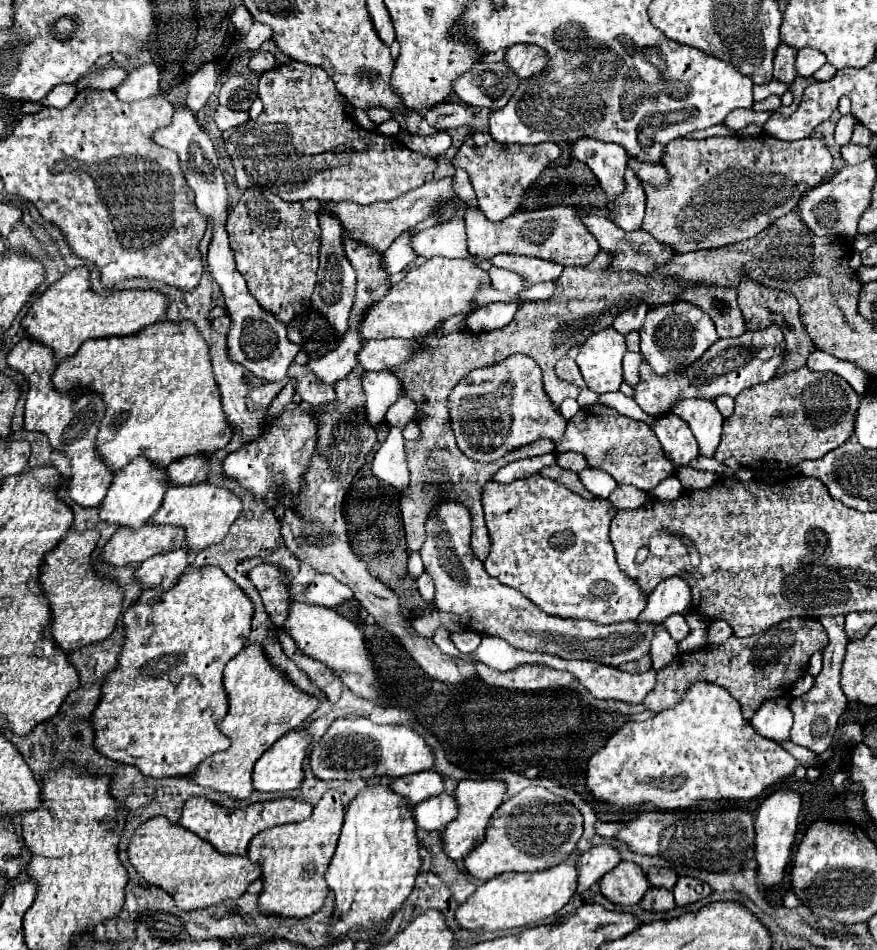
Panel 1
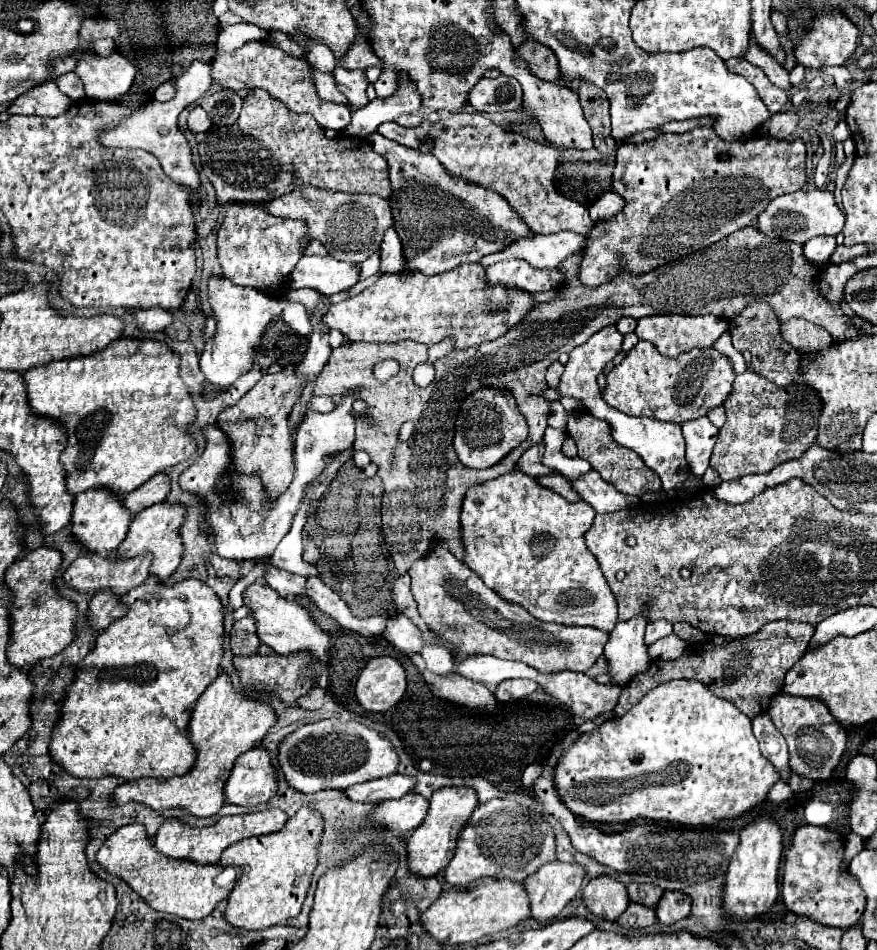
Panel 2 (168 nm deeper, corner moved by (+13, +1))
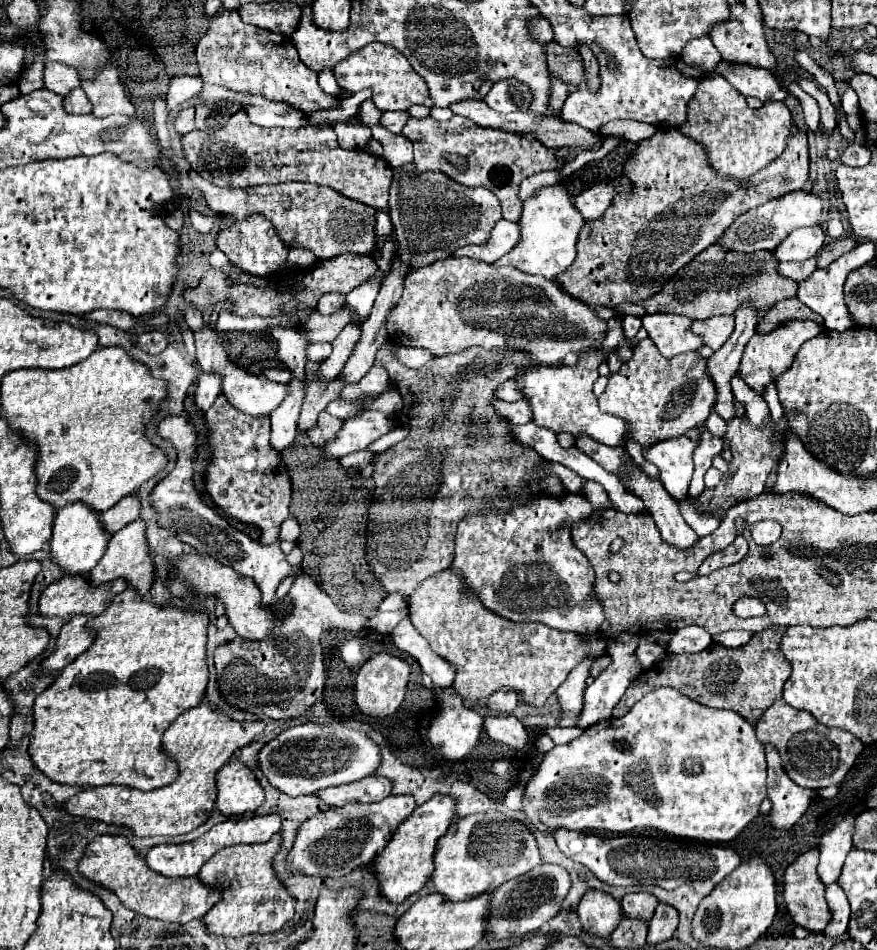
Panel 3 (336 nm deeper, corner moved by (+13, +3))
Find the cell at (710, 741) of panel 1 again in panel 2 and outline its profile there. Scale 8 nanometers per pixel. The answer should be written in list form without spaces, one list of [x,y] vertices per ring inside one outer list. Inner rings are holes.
[[[688,679],[668,681],[668,683],[662,683],[660,687],[648,691],[642,697],[642,701],[638,705],[634,705],[624,717],[608,719],[606,723],[602,723],[594,731],[580,735],[558,757],[558,761],[554,765],[554,789],[558,791],[558,797],[562,799],[562,803],[576,817],[586,819],[586,821],[598,821],[598,823],[628,823],[628,821],[634,821],[638,817],[644,817],[644,819],[652,819],[652,821],[668,821],[668,823],[678,823],[678,825],[686,825],[686,827],[714,827],[714,825],[718,825],[718,821],[736,819],[736,817],[744,815],[746,811],[750,811],[752,807],[756,807],[758,803],[762,803],[766,799],[766,793],[770,791],[770,787],[776,781],[778,781],[776,769],[760,753],[758,741],[752,735],[752,721],[750,721],[750,717],[744,715],[742,711],[738,711],[738,707],[734,707],[730,701],[712,695],[708,691],[708,687],[704,687],[702,683],[688,681]]]

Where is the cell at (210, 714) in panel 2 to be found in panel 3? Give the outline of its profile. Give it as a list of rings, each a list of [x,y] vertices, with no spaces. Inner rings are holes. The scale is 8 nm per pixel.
[[[210,701],[184,711],[164,733],[164,749],[178,759],[180,775],[170,785],[154,791],[140,791],[121,786],[88,787],[74,795],[68,813],[90,817],[106,823],[126,825],[136,837],[148,835],[180,835],[200,827],[212,813],[216,803],[216,773],[238,751],[264,731],[264,721],[236,721]]]

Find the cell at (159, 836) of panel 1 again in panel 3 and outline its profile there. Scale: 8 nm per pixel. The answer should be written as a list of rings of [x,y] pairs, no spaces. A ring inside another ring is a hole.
[[[98,835],[94,841],[86,847],[84,857],[80,861],[80,871],[104,885],[110,887],[120,901],[146,917],[162,919],[162,921],[176,921],[176,923],[188,923],[192,919],[204,917],[222,897],[222,893],[200,881],[200,877],[166,877],[160,873],[154,873],[146,859],[138,855],[138,851],[126,841],[124,835]]]

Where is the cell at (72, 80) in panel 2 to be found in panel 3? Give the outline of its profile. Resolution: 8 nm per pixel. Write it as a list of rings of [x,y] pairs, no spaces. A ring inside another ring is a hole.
[[[46,63],[46,71],[44,71],[44,83],[50,91],[56,91],[58,95],[66,95],[72,89],[80,87],[80,79],[74,73],[74,69],[62,65],[62,63]]]

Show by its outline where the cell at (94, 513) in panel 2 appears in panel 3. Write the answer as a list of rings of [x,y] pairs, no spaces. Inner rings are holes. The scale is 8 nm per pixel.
[[[74,503],[58,509],[50,539],[50,553],[66,573],[88,573],[102,559],[112,533],[108,533],[100,521],[100,513],[92,511],[84,503]]]

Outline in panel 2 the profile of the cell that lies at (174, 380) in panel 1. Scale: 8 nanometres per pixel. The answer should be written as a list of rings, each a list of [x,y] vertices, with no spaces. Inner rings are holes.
[[[120,337],[94,355],[52,361],[22,373],[28,405],[34,415],[54,419],[66,427],[68,443],[60,455],[60,463],[66,471],[66,489],[70,495],[104,489],[122,499],[156,473],[168,471],[196,453],[196,443],[186,433],[196,413],[190,393],[178,375],[178,361],[178,355],[158,341]]]

